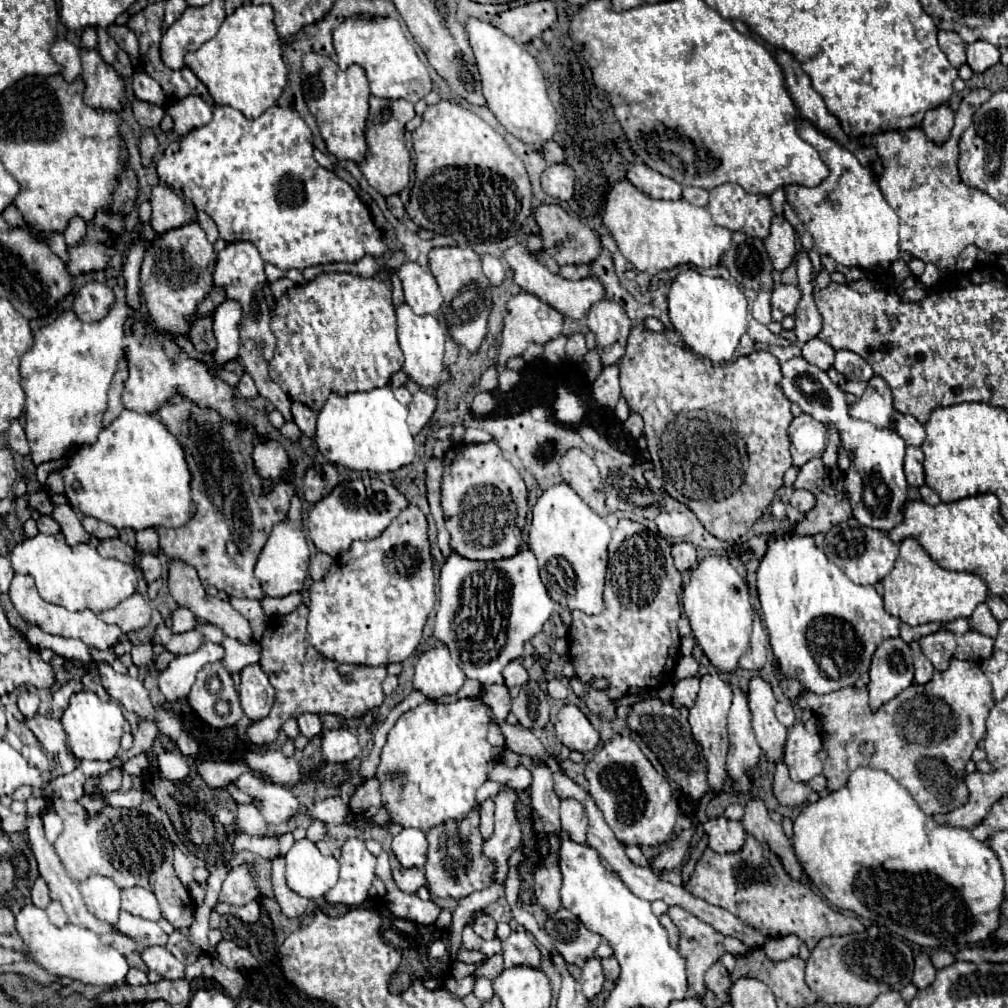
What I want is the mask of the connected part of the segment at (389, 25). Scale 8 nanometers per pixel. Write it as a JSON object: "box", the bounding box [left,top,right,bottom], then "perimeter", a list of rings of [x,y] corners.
{"box":[333,18,431,104],"perimeter":[[[393,18],[379,20],[345,20],[333,32],[333,46],[337,52],[337,64],[345,70],[347,64],[359,64],[371,84],[371,94],[389,100],[407,100],[415,104],[427,92],[431,92],[431,76],[427,66],[417,58],[415,48],[403,36],[401,26]]]}

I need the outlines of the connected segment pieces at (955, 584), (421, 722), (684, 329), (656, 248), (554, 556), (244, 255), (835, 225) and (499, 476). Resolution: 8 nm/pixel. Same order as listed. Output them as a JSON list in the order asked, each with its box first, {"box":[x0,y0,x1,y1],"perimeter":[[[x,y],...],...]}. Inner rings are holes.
[{"box":[883,538,987,626],"perimeter":[[[905,538],[901,542],[899,558],[895,560],[893,572],[883,578],[883,588],[887,612],[899,616],[909,626],[969,618],[973,610],[983,600],[987,600],[987,586],[979,576],[969,572],[943,570],[913,538]]]},{"box":[375,698,495,832],"perimeter":[[[463,698],[445,706],[427,700],[415,710],[405,712],[387,736],[387,744],[381,752],[381,764],[375,774],[381,782],[383,806],[387,808],[391,820],[405,828],[411,826],[427,832],[431,826],[437,826],[449,818],[461,820],[467,816],[467,812],[477,804],[477,788],[487,780],[489,768],[495,766],[495,760],[491,758],[491,746],[487,742],[487,726],[487,708],[473,702],[471,698]]]},{"box":[667,268,747,362],"perimeter":[[[689,268],[673,280],[667,300],[673,328],[687,348],[711,362],[729,362],[733,358],[741,336],[747,332],[747,298],[739,286]]]},{"box":[603,180,731,276],"perimeter":[[[629,180],[619,182],[607,196],[607,206],[605,206],[605,214],[603,214],[603,224],[607,226],[607,230],[611,232],[611,236],[615,238],[621,254],[641,272],[647,272],[651,276],[663,272],[663,270],[671,270],[675,266],[681,264],[693,264],[697,268],[713,268],[717,264],[721,264],[725,252],[731,248],[731,232],[727,228],[717,226],[711,220],[711,214],[707,208],[699,208],[693,206],[687,200],[675,200],[675,202],[667,202],[667,200],[653,200],[649,196],[645,196],[643,192],[639,192]]]},{"box":[529,482,611,614],"perimeter":[[[565,482],[547,488],[533,506],[529,548],[535,552],[543,584],[563,608],[599,614],[603,610],[603,586],[607,572],[607,544],[611,528]]]},{"box":[213,242,293,422],"perimeter":[[[235,242],[227,244],[225,250],[217,254],[217,264],[213,272],[213,280],[217,288],[223,288],[229,300],[237,300],[243,308],[243,318],[239,322],[239,334],[241,334],[241,348],[239,348],[239,358],[245,366],[245,370],[253,376],[257,390],[263,398],[267,398],[287,422],[293,422],[293,414],[289,410],[291,400],[289,396],[269,378],[267,366],[273,358],[275,350],[275,336],[269,328],[269,306],[265,302],[265,288],[267,288],[267,278],[263,270],[263,260],[257,252],[257,248],[251,242]]]},{"box":[785,120,901,272],"perimeter":[[[799,120],[799,136],[809,142],[829,168],[829,178],[817,188],[787,186],[785,196],[791,208],[797,212],[803,226],[811,232],[819,254],[835,258],[843,266],[859,266],[861,270],[875,272],[877,268],[889,268],[901,258],[899,250],[899,218],[883,198],[871,172],[859,164],[855,154],[845,150],[833,138],[821,134],[813,124]],[[833,204],[839,204],[833,208]]]},{"box":[441,442,529,560],"perimeter":[[[495,442],[453,446],[443,460],[441,506],[445,512],[445,526],[451,534],[451,548],[467,560],[501,560],[515,556],[529,510],[527,488],[519,470],[503,456]]]}]

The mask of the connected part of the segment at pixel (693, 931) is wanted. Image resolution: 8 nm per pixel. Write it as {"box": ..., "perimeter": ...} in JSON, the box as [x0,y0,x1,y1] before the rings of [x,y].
{"box":[669,908,727,1000],"perimeter":[[[669,908],[669,918],[679,928],[679,954],[687,960],[687,980],[693,988],[695,996],[701,1000],[707,992],[705,988],[705,972],[721,960],[727,952],[723,946],[725,936],[715,932],[711,924],[701,922],[697,916],[691,916],[683,908]]]}

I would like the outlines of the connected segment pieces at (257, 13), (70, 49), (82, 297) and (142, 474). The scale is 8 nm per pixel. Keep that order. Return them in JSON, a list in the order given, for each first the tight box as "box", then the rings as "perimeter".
[{"box":[185,4,287,120],"perimeter":[[[255,4],[239,6],[225,18],[223,26],[211,40],[185,56],[185,66],[207,86],[215,104],[231,106],[249,120],[259,118],[267,108],[277,104],[287,84],[281,38],[273,26],[273,8]]]},{"box":[51,40,81,80],"perimeter":[[[55,40],[51,46],[51,56],[53,60],[63,68],[61,74],[65,80],[75,80],[81,74],[81,64],[79,64],[79,48],[73,46],[67,40]]]},{"box":[73,282,115,322],"perimeter":[[[87,282],[79,288],[79,292],[75,296],[73,312],[83,322],[95,322],[107,314],[107,308],[113,304],[113,300],[115,300],[115,296],[113,296],[111,288],[107,288],[101,282]]]},{"box":[63,410,193,528],"perimeter":[[[123,410],[119,418],[105,430],[101,430],[95,444],[79,448],[71,458],[67,468],[63,468],[65,496],[71,506],[79,508],[85,516],[93,516],[115,528],[179,528],[193,518],[191,500],[191,470],[185,460],[185,452],[177,438],[167,430],[167,426],[155,414],[137,414]]]}]

